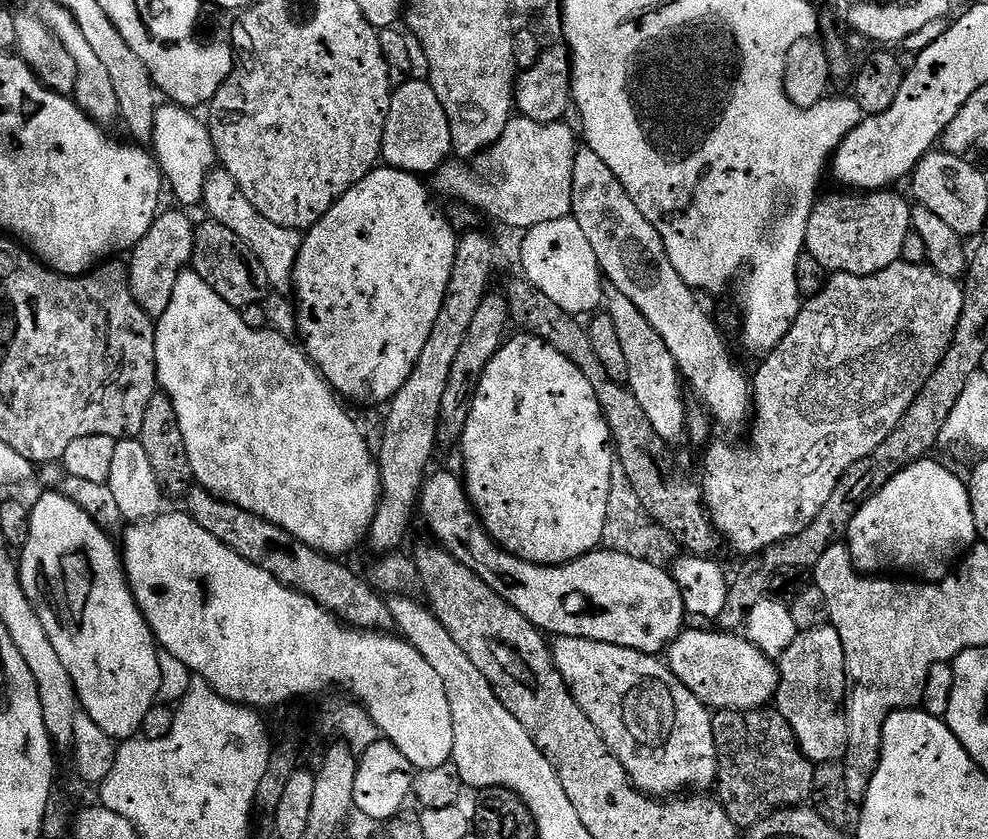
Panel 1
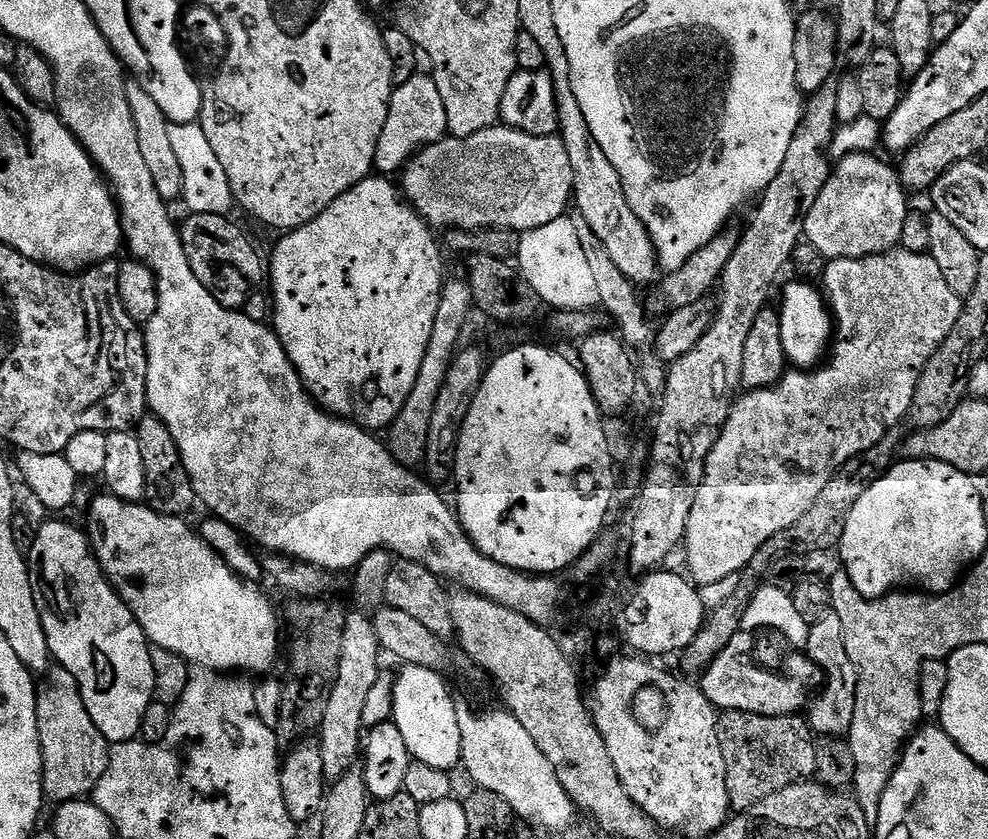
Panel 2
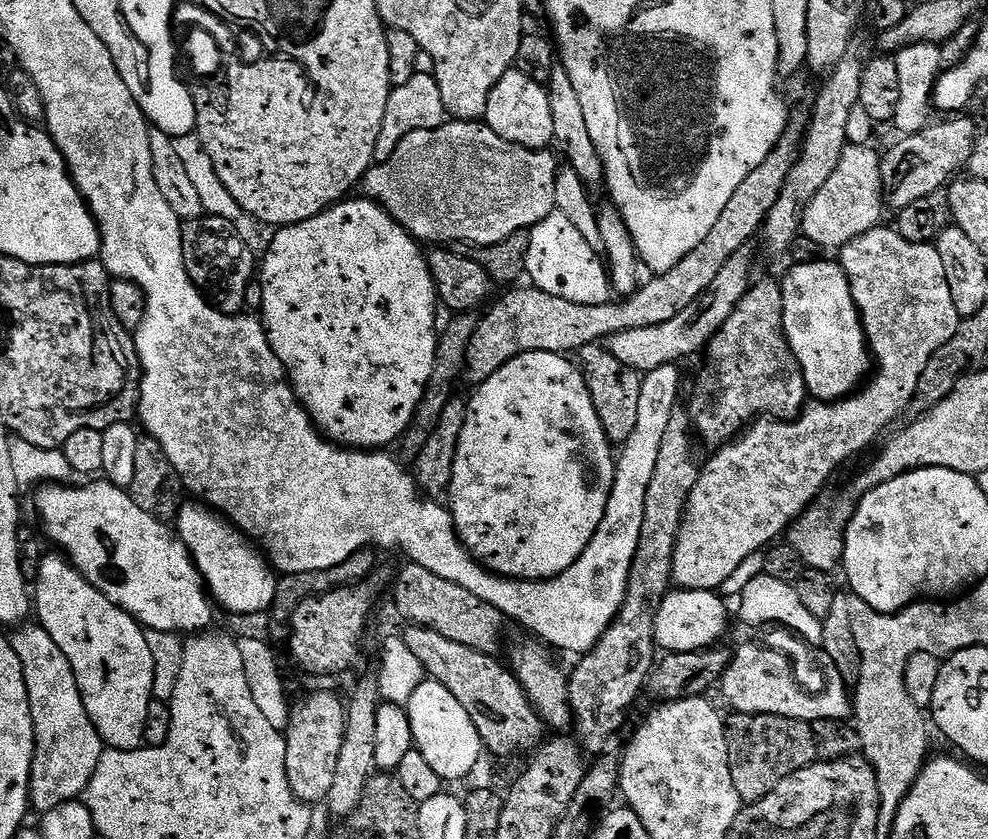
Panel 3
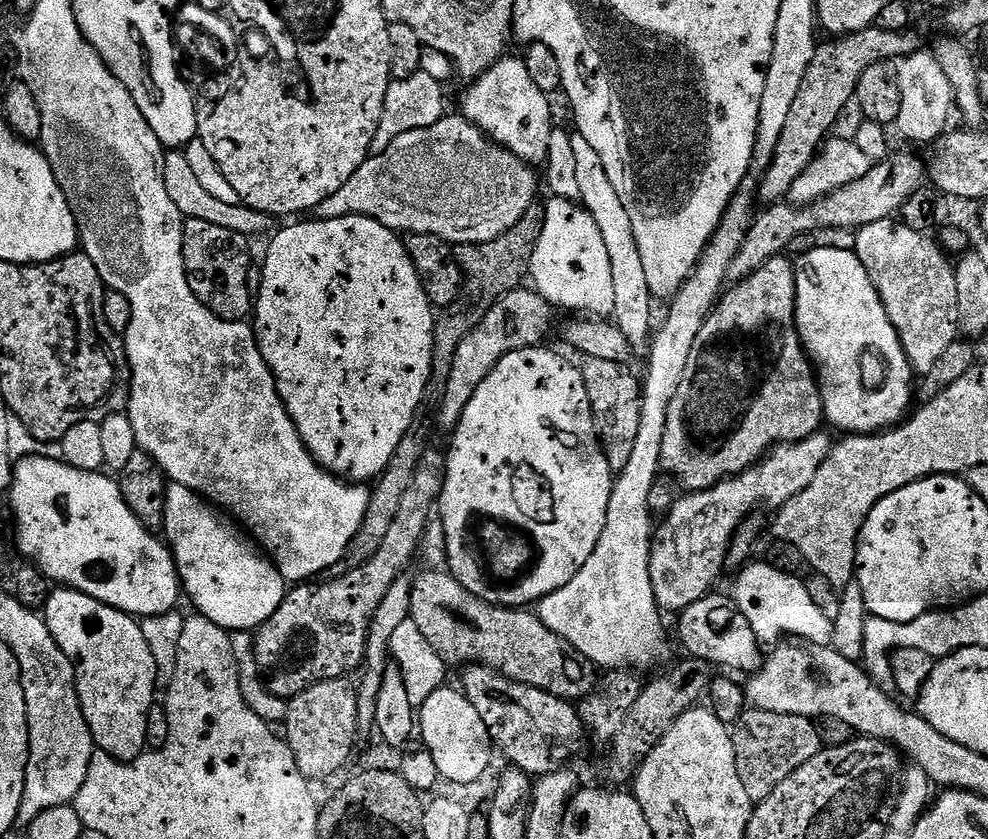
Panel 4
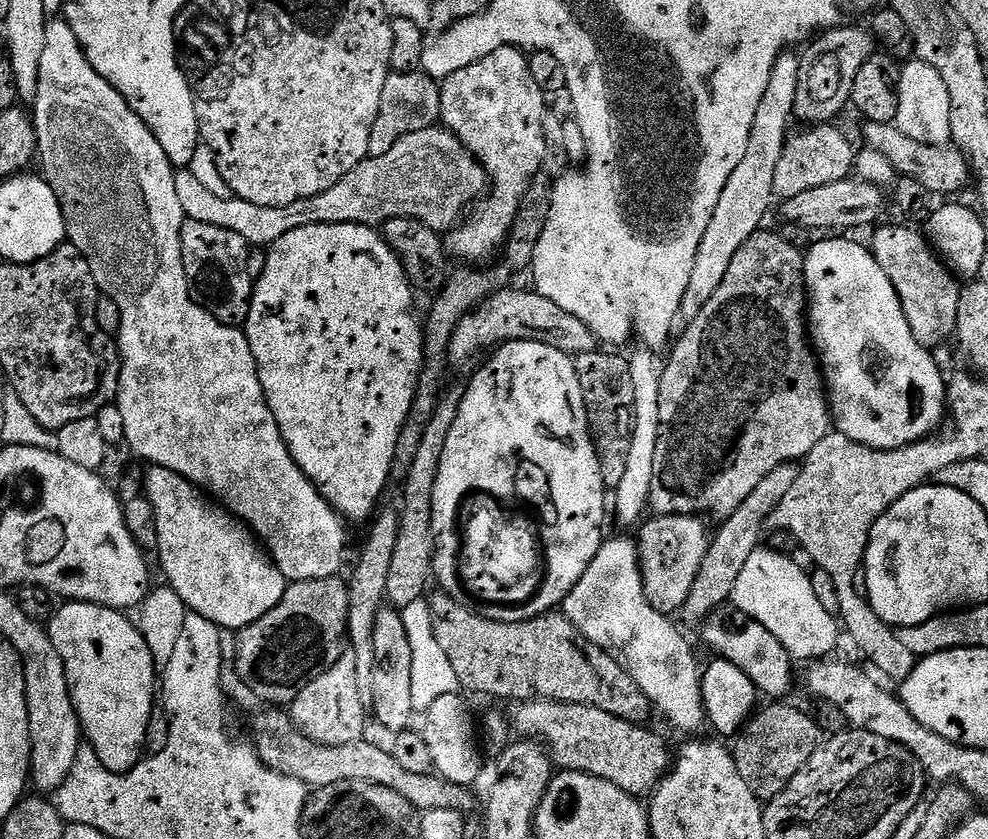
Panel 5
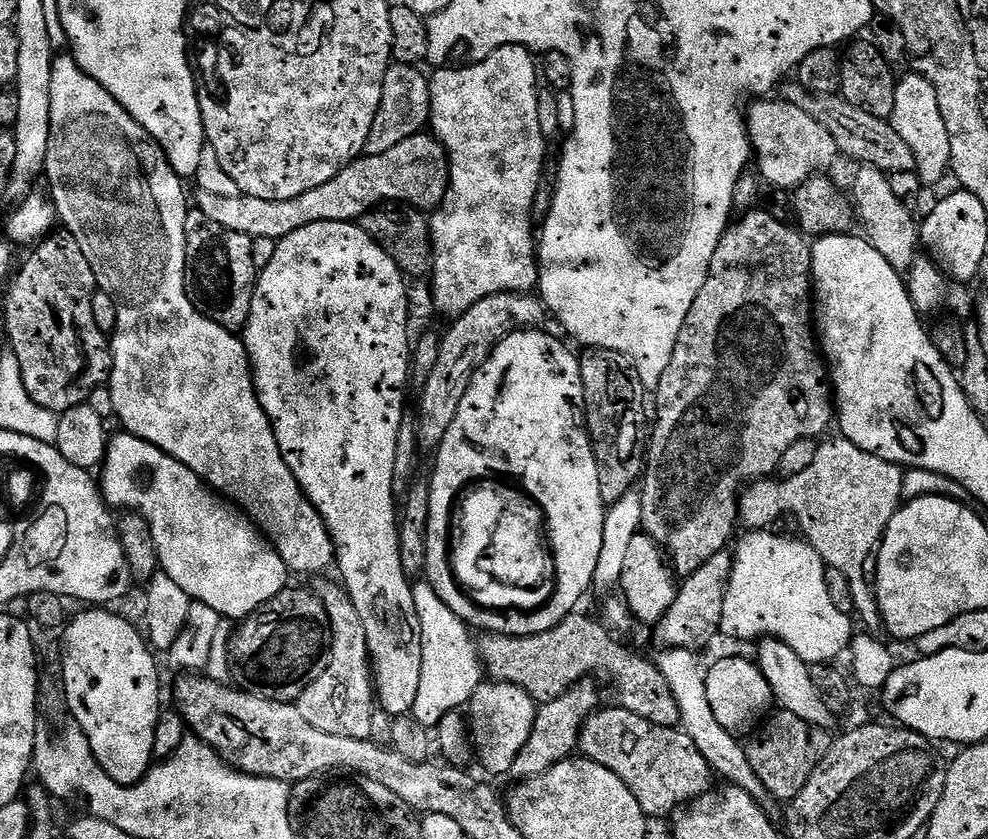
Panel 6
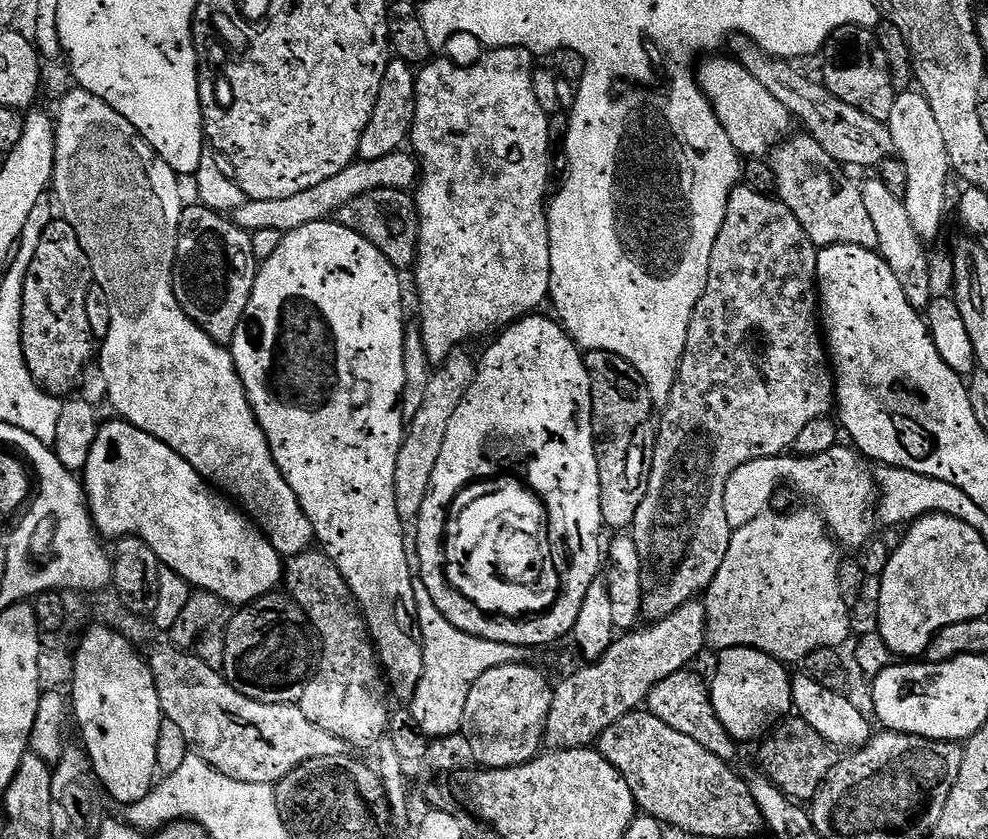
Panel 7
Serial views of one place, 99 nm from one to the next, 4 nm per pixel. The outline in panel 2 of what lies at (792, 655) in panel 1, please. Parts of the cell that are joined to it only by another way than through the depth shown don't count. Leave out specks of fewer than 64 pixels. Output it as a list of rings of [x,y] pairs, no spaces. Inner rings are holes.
[[[834,614],[809,627],[804,650],[824,673],[824,687],[809,707],[809,724],[817,735],[845,737],[853,725],[854,706],[857,705],[857,668],[846,653],[845,634]]]

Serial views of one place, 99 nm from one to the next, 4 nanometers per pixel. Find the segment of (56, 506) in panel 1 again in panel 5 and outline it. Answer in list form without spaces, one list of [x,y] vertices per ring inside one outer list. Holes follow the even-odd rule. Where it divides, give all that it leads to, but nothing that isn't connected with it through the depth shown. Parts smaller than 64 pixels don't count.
[[[64,602],[61,605],[53,611],[46,627],[54,642],[54,650],[58,650],[64,663],[70,698],[83,735],[106,770],[128,772],[145,755],[147,728],[158,700],[158,669],[150,654],[150,646],[146,646],[146,638],[142,638],[139,627],[133,621],[131,624],[123,611],[95,602]]]

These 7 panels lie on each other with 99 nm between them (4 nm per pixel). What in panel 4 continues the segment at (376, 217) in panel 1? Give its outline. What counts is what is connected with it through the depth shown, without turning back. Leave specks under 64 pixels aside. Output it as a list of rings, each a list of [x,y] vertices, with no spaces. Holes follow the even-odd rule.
[[[347,216],[329,220],[304,218],[289,224],[292,225],[282,229],[269,242],[268,253],[262,260],[262,286],[260,292],[254,296],[256,341],[262,350],[262,358],[266,358],[266,366],[270,366],[272,377],[276,380],[278,394],[302,442],[308,447],[309,454],[334,476],[349,482],[372,482],[386,470],[390,458],[394,458],[394,450],[398,450],[402,434],[410,430],[410,422],[414,422],[414,414],[424,397],[426,382],[432,373],[437,313],[434,311],[434,305],[426,298],[426,290],[422,290],[418,270],[414,270],[414,262],[410,262],[410,254],[403,239],[386,226],[382,226],[382,222],[374,222],[374,218],[365,216]]]

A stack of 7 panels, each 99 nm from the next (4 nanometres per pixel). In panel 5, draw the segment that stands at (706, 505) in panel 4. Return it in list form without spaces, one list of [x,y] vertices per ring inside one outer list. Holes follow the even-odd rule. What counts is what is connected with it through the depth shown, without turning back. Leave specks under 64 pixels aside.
[[[658,516],[645,519],[639,525],[640,536],[636,540],[636,551],[640,554],[640,574],[646,598],[654,610],[665,614],[679,613],[686,598],[690,598],[690,588],[698,570],[702,570],[702,558],[710,543],[710,528],[699,516]]]

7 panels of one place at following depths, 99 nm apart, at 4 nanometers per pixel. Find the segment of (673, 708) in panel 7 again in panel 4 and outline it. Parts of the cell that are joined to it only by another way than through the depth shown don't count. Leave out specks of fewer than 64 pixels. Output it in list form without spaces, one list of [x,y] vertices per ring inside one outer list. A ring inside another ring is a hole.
[[[447,570],[417,575],[412,581],[410,606],[410,618],[445,661],[453,660],[459,666],[484,664],[500,676],[546,690],[569,702],[583,700],[598,683],[592,661],[570,646],[566,638],[554,634],[535,611],[488,604],[470,594]]]

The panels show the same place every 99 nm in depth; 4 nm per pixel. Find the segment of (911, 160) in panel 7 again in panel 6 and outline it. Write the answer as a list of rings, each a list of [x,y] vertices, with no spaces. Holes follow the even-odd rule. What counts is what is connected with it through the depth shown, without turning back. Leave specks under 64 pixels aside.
[[[907,73],[896,85],[894,114],[890,121],[902,140],[910,147],[916,160],[916,173],[923,185],[934,186],[947,175],[951,165],[949,131],[942,119],[941,106],[938,104],[937,91],[924,76]]]

